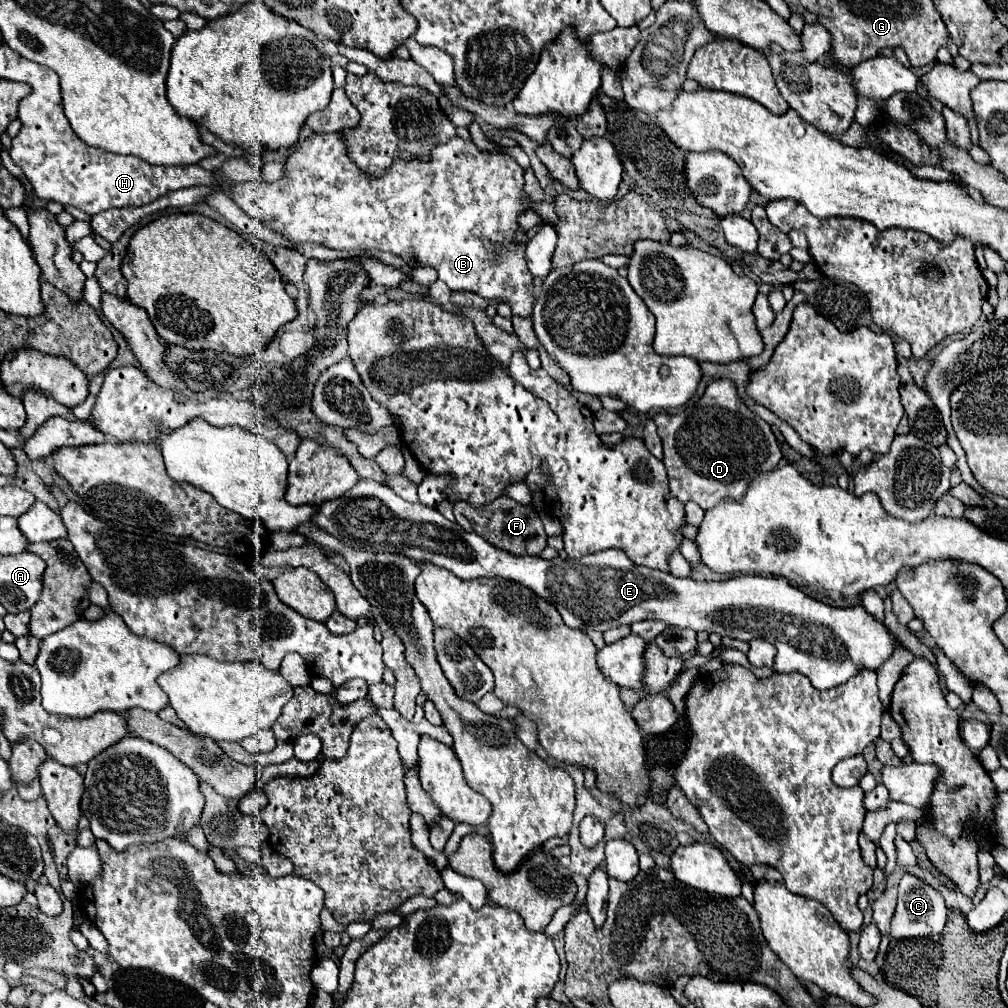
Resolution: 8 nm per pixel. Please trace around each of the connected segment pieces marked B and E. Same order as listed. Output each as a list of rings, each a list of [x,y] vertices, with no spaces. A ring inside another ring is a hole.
[[[312,134],[308,136],[288,158],[286,162],[286,176],[278,182],[264,182],[264,180],[254,180],[254,182],[244,182],[244,184],[236,184],[232,186],[230,194],[232,194],[232,200],[252,218],[260,218],[266,222],[268,228],[272,228],[274,232],[280,232],[284,234],[286,238],[294,240],[296,244],[302,244],[302,242],[316,242],[316,244],[324,244],[328,248],[336,248],[336,250],[352,250],[352,248],[360,248],[360,250],[370,250],[370,248],[378,248],[382,252],[392,252],[400,258],[408,258],[406,262],[412,266],[412,264],[420,264],[420,266],[434,266],[438,270],[438,278],[442,282],[446,282],[446,286],[450,290],[472,290],[480,296],[484,296],[486,300],[494,300],[494,302],[508,302],[512,312],[516,316],[530,316],[532,312],[532,306],[534,306],[534,296],[532,296],[532,274],[528,272],[528,266],[526,266],[526,260],[524,260],[524,246],[518,246],[514,242],[514,232],[518,228],[518,214],[528,210],[530,206],[526,206],[522,202],[522,198],[526,196],[524,192],[524,170],[518,166],[518,162],[504,154],[504,152],[482,152],[474,146],[474,142],[470,140],[464,140],[464,138],[452,138],[450,142],[442,144],[442,146],[436,146],[430,153],[428,161],[414,159],[412,162],[408,160],[396,160],[392,164],[392,168],[386,172],[386,176],[382,176],[380,180],[366,180],[368,176],[364,176],[364,172],[360,172],[356,168],[356,164],[352,164],[352,160],[348,158],[346,154],[346,148],[342,144],[342,136],[340,134]]]
[[[360,478],[360,482],[350,488],[346,494],[324,502],[316,512],[316,526],[330,532],[344,544],[352,544],[352,548],[364,548],[368,552],[400,552],[420,564],[430,562],[440,568],[446,568],[460,576],[502,576],[532,588],[540,598],[548,600],[556,606],[562,620],[578,630],[610,630],[620,624],[634,624],[640,620],[668,620],[668,626],[676,628],[692,628],[694,632],[718,632],[720,636],[732,636],[740,640],[756,640],[764,638],[776,646],[774,672],[800,672],[804,674],[814,688],[828,690],[844,684],[856,672],[870,668],[876,670],[888,656],[892,656],[892,648],[896,648],[898,640],[890,630],[880,624],[872,614],[864,610],[864,606],[852,608],[834,608],[824,602],[818,602],[798,588],[790,586],[784,578],[764,578],[764,576],[736,576],[724,582],[700,582],[690,578],[676,578],[672,574],[652,570],[646,566],[636,566],[624,552],[604,550],[596,554],[582,556],[578,560],[570,558],[554,558],[544,560],[540,556],[512,556],[500,548],[494,548],[484,538],[474,532],[464,532],[460,524],[446,520],[436,508],[426,506],[422,502],[406,502],[396,496],[386,484]]]

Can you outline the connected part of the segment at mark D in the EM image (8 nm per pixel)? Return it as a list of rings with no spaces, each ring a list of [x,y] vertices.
[[[720,378],[708,384],[704,396],[694,408],[682,410],[678,414],[656,414],[654,418],[662,444],[664,444],[664,466],[670,480],[670,492],[680,502],[696,502],[700,508],[708,510],[716,506],[722,498],[740,498],[746,492],[748,480],[760,472],[774,470],[782,458],[778,440],[768,422],[754,414],[738,396],[736,384],[728,378]]]

